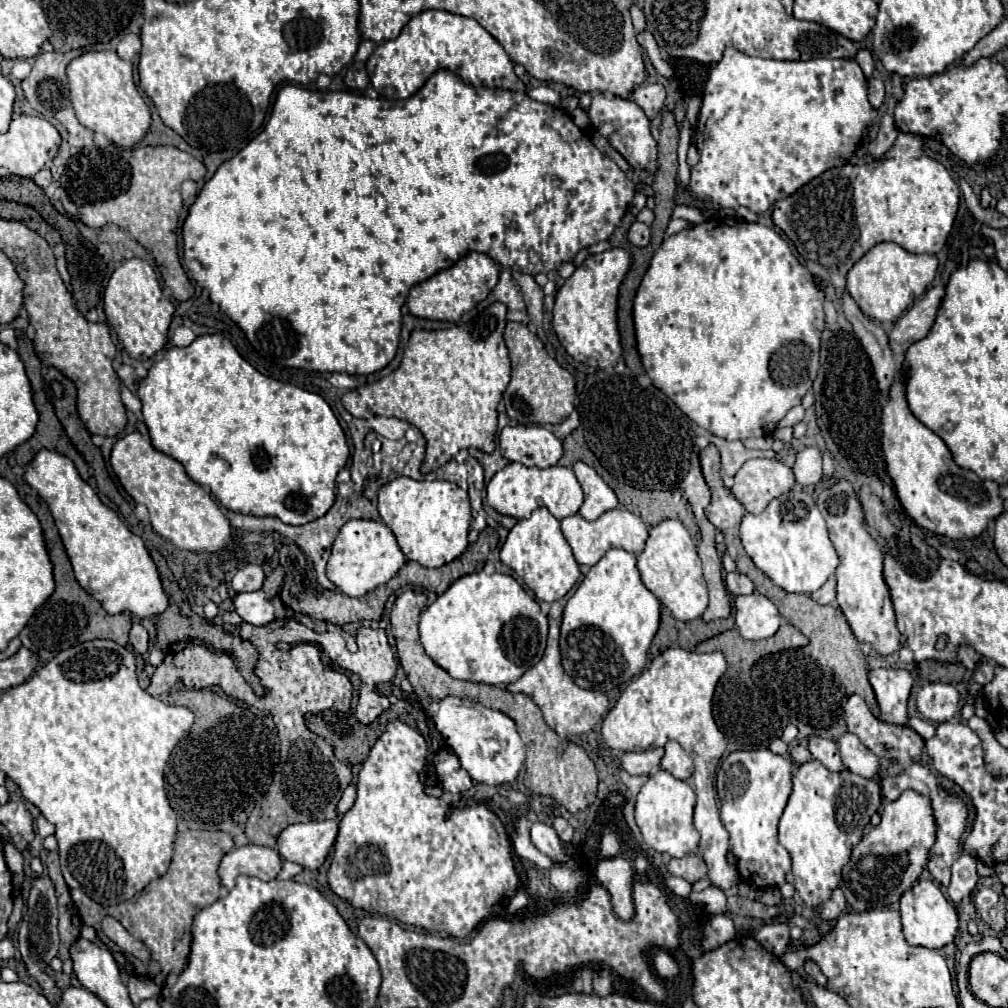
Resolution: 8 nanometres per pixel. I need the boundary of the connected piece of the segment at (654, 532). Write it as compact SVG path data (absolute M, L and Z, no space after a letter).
M662 520L652 526L644 550L638 554L636 568L644 586L682 622L700 618L708 606L708 590L696 546L680 520Z

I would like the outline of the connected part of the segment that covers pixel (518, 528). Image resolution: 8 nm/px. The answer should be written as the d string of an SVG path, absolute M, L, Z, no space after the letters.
M544 506L534 510L530 518L516 522L500 550L500 560L524 580L524 584L536 594L538 600L544 602L560 600L578 582L580 576L578 564L572 556L572 548L562 536L560 522Z

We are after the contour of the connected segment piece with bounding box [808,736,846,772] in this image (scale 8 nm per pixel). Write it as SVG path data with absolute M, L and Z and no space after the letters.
M808 736L808 750L812 752L812 756L816 760L820 760L828 770L840 772L846 770L846 766L840 760L840 752L838 746L832 740L820 738L820 736Z

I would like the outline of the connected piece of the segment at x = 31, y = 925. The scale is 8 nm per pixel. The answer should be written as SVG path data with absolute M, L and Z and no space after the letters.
M40 876L36 880L32 880L32 890L30 890L30 898L28 898L28 912L22 920L24 924L18 930L18 950L22 954L22 960L26 964L28 974L38 982L38 986L42 988L42 994L50 1000L50 1002L58 1002L58 994L60 988L56 988L54 980L50 976L46 976L44 968L48 966L48 962L58 954L58 908L56 908L56 892L54 886L50 882L48 876Z

